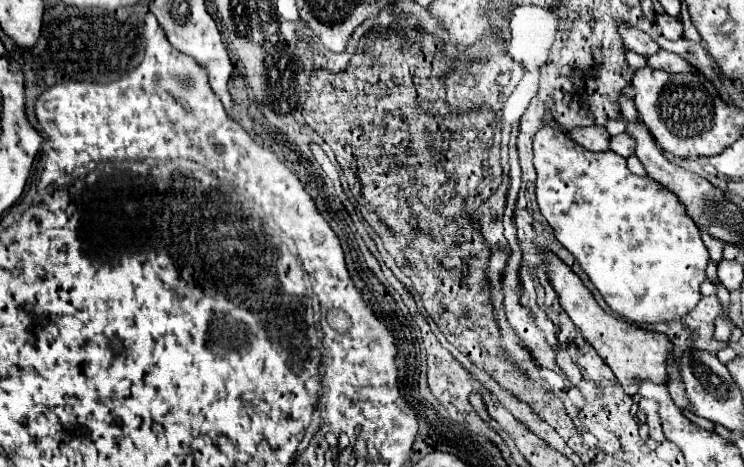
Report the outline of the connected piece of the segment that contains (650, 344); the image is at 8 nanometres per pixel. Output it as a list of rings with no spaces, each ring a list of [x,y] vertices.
[[[548,252],[546,260],[548,260],[548,276],[560,298],[562,308],[566,310],[570,320],[582,330],[584,338],[592,344],[592,348],[612,368],[612,372],[620,380],[624,392],[636,394],[642,380],[652,380],[656,384],[668,384],[670,378],[668,378],[668,370],[666,370],[666,360],[674,350],[674,344],[668,340],[668,336],[638,328],[622,318],[614,318],[614,316],[606,314],[594,300],[592,292],[582,284],[582,280],[560,258],[556,258]]]

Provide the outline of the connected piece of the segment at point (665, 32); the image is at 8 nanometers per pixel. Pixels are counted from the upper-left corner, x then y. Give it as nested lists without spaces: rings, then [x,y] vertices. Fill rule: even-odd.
[[[668,14],[656,16],[656,24],[662,28],[662,36],[668,40],[680,40],[682,38],[682,22],[678,18],[672,18]]]

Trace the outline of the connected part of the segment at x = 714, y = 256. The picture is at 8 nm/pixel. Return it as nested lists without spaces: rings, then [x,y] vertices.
[[[700,232],[700,234],[702,234],[702,240],[704,240],[704,244],[706,244],[708,252],[710,252],[710,260],[712,260],[714,264],[718,264],[718,262],[722,260],[722,246],[724,246],[724,244],[720,244],[718,240],[712,240],[706,232]]]

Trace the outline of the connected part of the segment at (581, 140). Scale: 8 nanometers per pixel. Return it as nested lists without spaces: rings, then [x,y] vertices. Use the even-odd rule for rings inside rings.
[[[588,126],[576,128],[568,132],[568,136],[588,150],[610,150],[610,134],[604,126]]]

